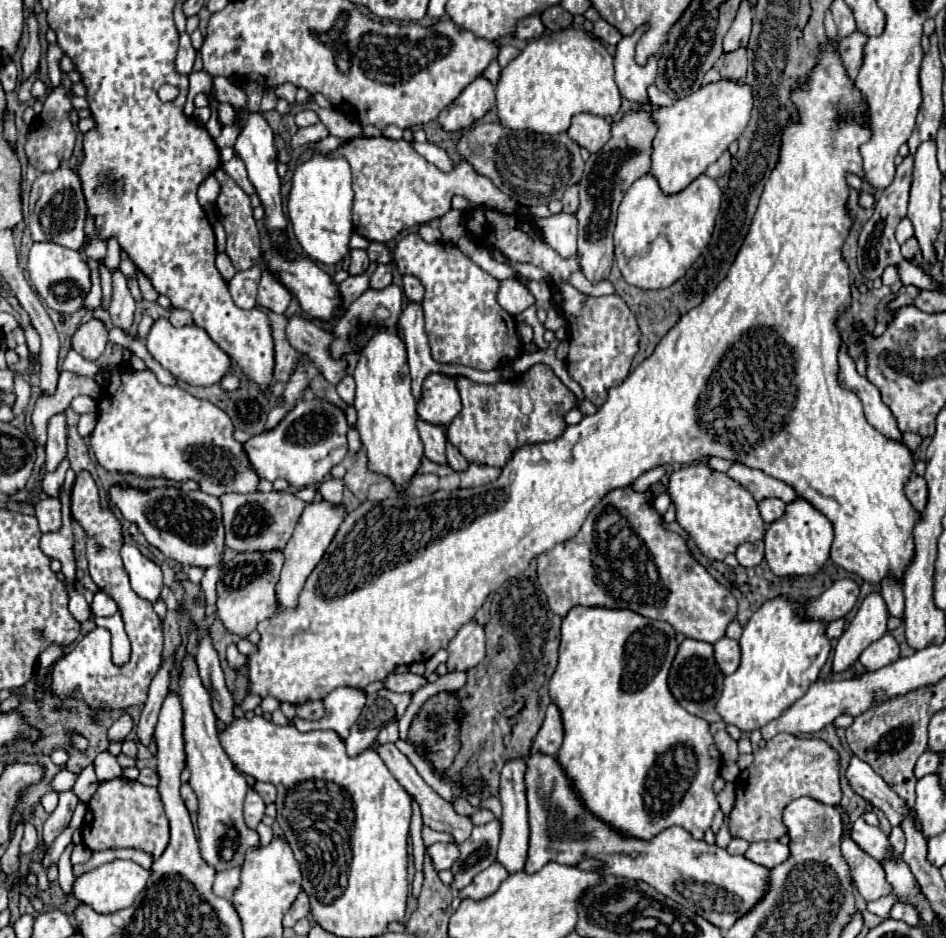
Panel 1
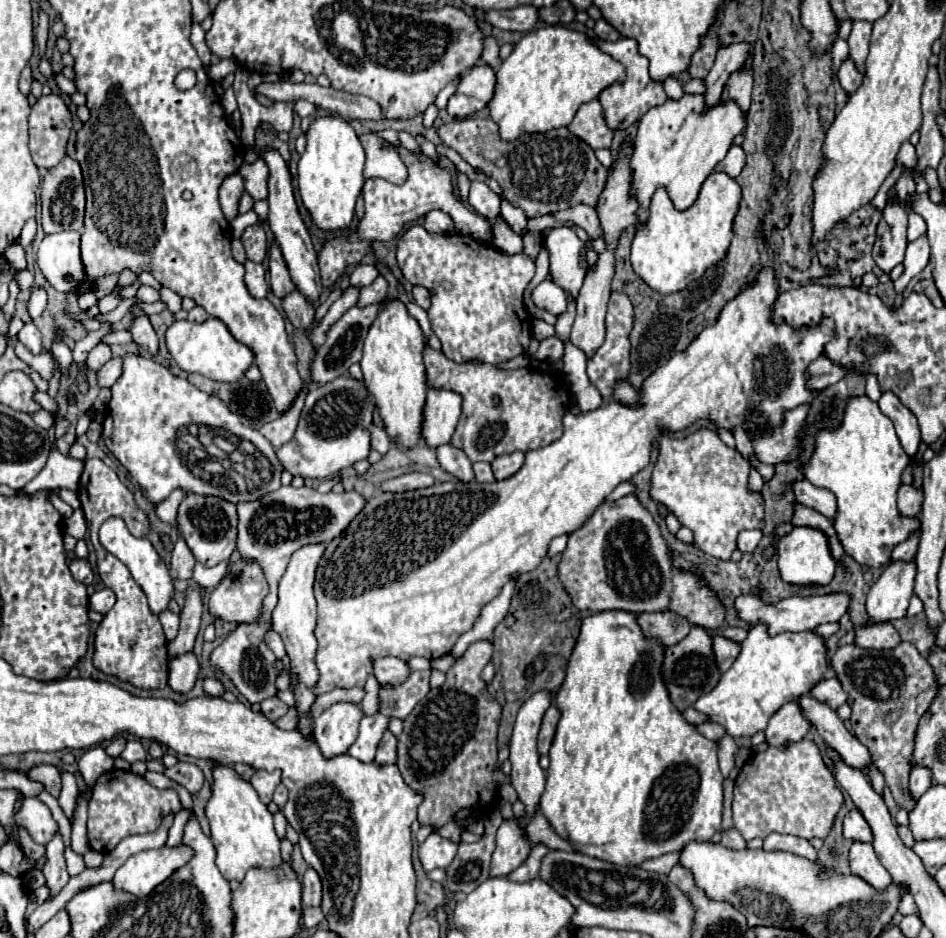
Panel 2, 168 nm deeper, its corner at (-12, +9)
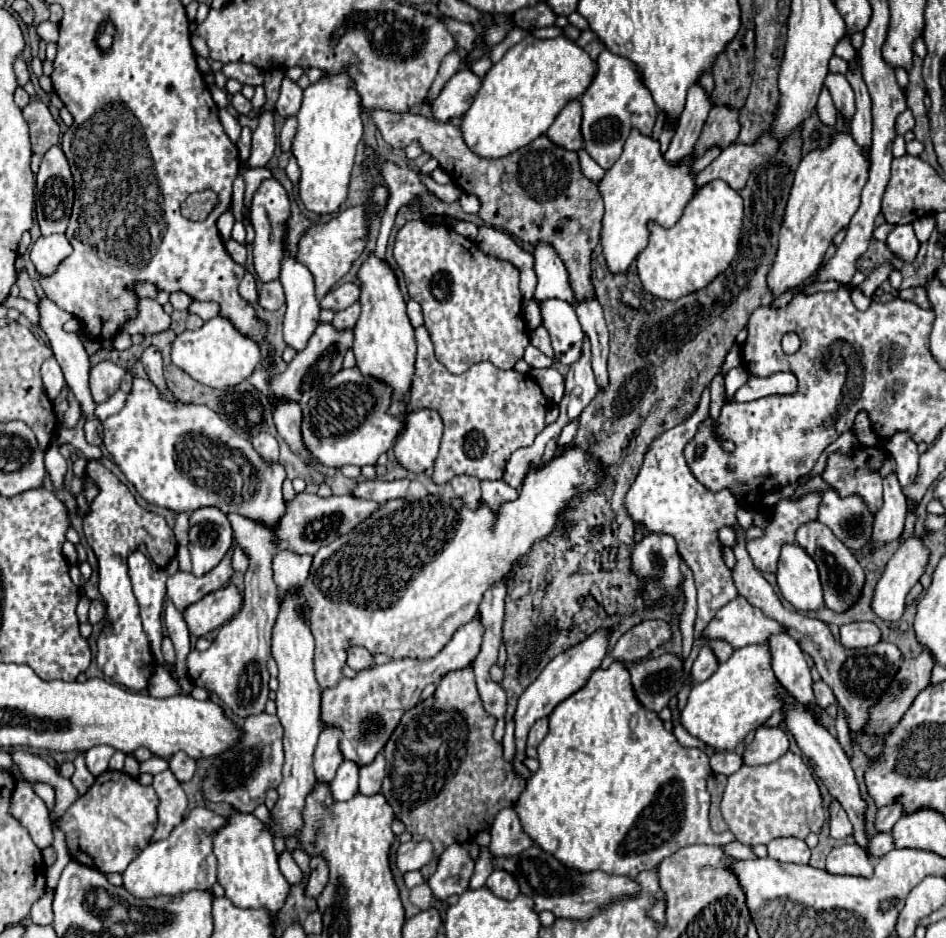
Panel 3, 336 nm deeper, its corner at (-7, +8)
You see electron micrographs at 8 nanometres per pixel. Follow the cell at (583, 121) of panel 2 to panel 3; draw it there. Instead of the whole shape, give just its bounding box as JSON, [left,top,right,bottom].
[545,101,583,151]

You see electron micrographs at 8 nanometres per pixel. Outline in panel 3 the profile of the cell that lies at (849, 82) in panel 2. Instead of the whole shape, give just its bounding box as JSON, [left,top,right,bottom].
[825,73,855,121]

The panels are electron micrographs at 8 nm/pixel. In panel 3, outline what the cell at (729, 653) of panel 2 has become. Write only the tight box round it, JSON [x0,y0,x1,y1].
[691,645,719,683]

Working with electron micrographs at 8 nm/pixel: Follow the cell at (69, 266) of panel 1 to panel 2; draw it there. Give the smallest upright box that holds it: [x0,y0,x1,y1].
[38,232,86,294]

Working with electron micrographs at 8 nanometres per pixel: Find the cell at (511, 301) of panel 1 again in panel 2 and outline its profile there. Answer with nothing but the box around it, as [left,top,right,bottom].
[532,280,566,316]

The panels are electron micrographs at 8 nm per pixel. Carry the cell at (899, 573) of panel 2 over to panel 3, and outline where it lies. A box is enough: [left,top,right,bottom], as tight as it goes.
[873,537,929,621]

